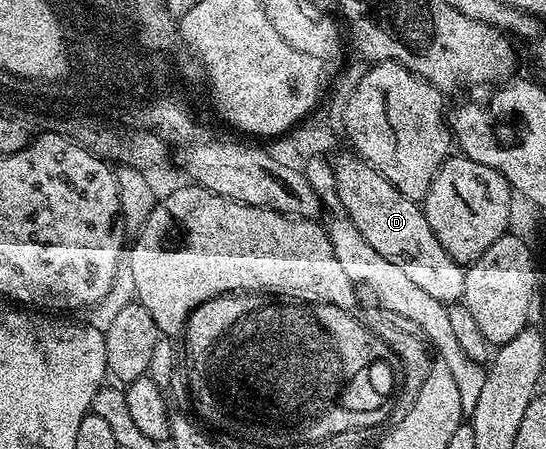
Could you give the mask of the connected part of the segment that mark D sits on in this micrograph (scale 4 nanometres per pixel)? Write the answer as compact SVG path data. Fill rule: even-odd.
M357 155L342 157L333 162L338 198L342 204L341 212L372 243L372 247L388 263L396 263L407 273L412 283L417 283L423 291L428 291L432 299L443 303L461 302L464 291L464 275L466 269L453 261L444 251L440 239L428 227L428 219L422 212L419 202L408 199L374 170L367 161Z

